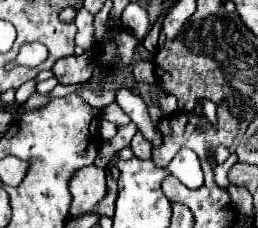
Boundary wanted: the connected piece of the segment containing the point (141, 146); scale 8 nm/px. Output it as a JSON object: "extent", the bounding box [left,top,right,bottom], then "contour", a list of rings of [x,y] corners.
{"extent":[130,133,152,159],"contour":[[[136,133],[134,135],[134,139],[132,139],[132,143],[130,143],[130,149],[132,149],[132,153],[134,153],[134,157],[138,157],[138,159],[152,159],[152,147],[150,147],[150,143],[144,139],[144,135],[142,133]]]}

